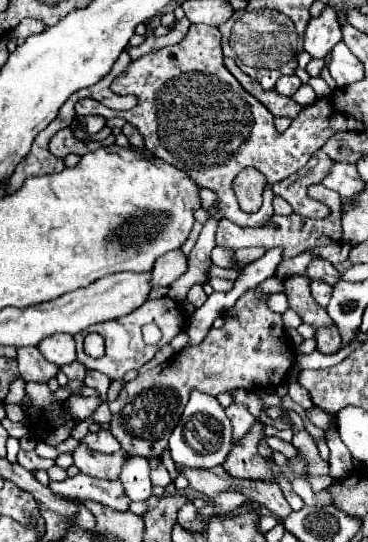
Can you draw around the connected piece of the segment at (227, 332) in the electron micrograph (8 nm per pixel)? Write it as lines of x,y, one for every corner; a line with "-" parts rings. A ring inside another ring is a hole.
269,277
261,285
245,291
237,303
225,311
225,325
221,329
211,329
199,345
187,347
165,363
139,373
137,379
121,389
117,399
109,401
113,415
109,431
125,453
147,457
161,455
163,439
169,439
193,389
217,397
219,393
239,387
257,391
283,383
295,363
295,355
287,343
281,315
273,313
265,303
265,297
281,291
283,279
279,277

